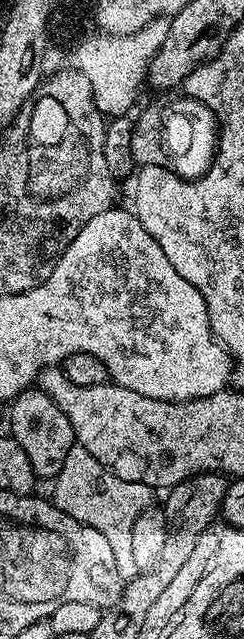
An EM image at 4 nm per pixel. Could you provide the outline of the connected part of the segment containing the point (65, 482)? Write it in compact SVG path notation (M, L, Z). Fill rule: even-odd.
M75 446L64 460L64 469L53 480L54 495L52 501L68 517L96 529L96 533L104 533L108 545L112 545L112 554L116 557L116 569L123 581L135 579L139 572L132 554L132 525L142 511L151 506L151 488L136 481L124 481L110 472L92 453L83 447Z

